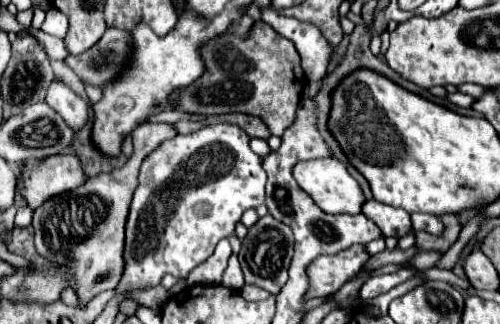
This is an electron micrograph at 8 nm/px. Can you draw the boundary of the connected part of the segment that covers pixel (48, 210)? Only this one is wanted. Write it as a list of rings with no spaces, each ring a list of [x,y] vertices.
[[[151,122],[139,126],[133,132],[133,156],[123,168],[109,174],[99,174],[79,188],[51,198],[51,202],[45,202],[39,210],[33,212],[35,246],[39,256],[49,264],[67,270],[83,308],[95,294],[117,286],[123,272],[125,220],[137,186],[139,166],[143,158],[155,150],[155,146],[173,136],[177,136],[173,124]]]

